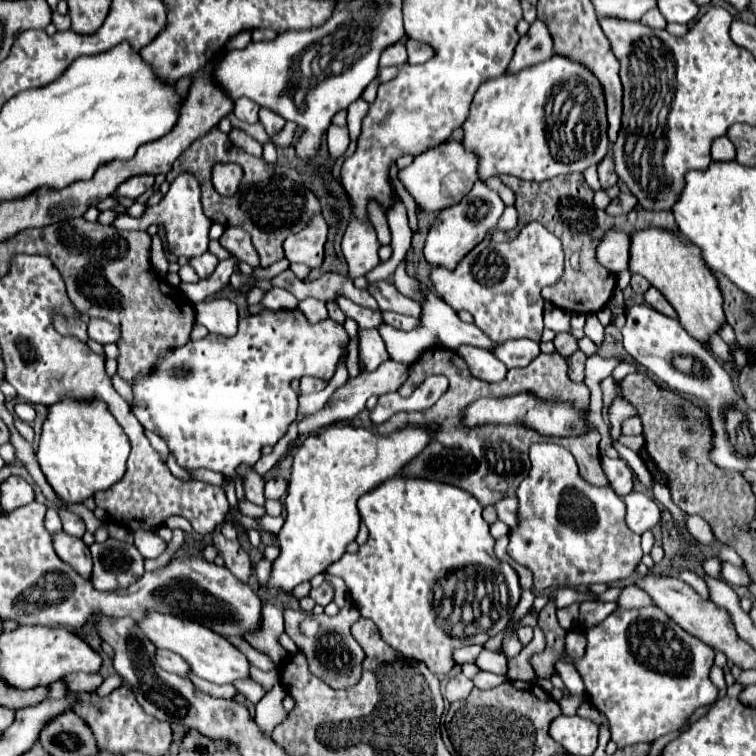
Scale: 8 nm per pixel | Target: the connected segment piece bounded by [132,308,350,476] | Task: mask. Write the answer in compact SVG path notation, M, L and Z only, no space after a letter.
M300 308L262 310L260 314L242 318L238 332L232 338L206 336L202 340L190 340L168 352L168 358L164 358L148 376L136 378L132 384L134 416L144 428L166 440L182 468L208 468L234 476L238 464L256 464L262 446L274 446L296 418L298 396L294 396L290 382L302 376L330 380L340 358L348 354L348 344L350 336L344 324L330 318L312 324Z

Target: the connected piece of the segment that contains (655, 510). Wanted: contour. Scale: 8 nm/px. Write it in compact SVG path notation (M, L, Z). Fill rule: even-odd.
M632 492L624 498L624 502L626 502L626 524L636 534L652 530L660 522L660 508L656 500L652 500L650 496Z

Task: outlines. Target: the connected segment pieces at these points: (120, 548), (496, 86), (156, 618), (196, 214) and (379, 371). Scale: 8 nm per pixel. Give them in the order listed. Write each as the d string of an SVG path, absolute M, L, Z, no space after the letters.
M108 538L102 544L94 542L90 552L94 560L90 582L96 590L128 588L144 574L144 556L138 552L136 544Z
M552 56L546 62L540 62L532 68L526 68L514 76L500 76L494 80L484 82L470 106L470 114L464 128L462 144L466 150L472 150L478 156L478 176L480 180L488 180L494 176L516 176L520 180L532 180L542 182L560 174L570 172L584 172L588 166L596 166L600 160L586 160L578 158L576 162L556 162L548 150L548 130L544 130L544 106L548 104L552 96L552 86L560 86L560 82L568 82L568 78L580 78L582 82L588 82L588 90L594 98L598 118L604 118L604 96L602 88L596 82L596 78L580 64L570 62L562 56Z
M148 612L146 620L140 620L138 626L148 634L148 638L158 648L172 650L172 652L180 654L190 664L190 670L198 678L204 678L204 680L214 682L214 684L234 684L236 680L250 678L248 658L232 642L228 642L224 636L212 632L210 628L206 628L198 622L182 620L178 616L168 616L168 614L160 614L160 612Z
M180 174L172 184L164 200L156 206L146 208L146 212L140 218L132 218L128 214L122 214L114 226L120 230L146 230L150 224L164 224L166 228L166 242L174 256L200 256L208 250L208 230L212 222L204 216L200 206L200 186L198 180L192 174Z
M386 360L384 364L380 364L374 372L362 372L358 378L350 378L340 390L336 390L336 394L332 396L332 406L328 408L322 408L320 412L312 414L312 416L306 416L300 424L298 424L298 432L300 434L312 434L314 430L318 428L324 428L324 426L330 426L330 424L336 424L336 422L342 422L342 420L350 420L350 418L356 418L364 408L366 408L366 400L370 396L382 396L382 394L388 394L388 392L398 392L398 388L406 382L410 374L410 364L402 364L402 362L394 362L394 360Z

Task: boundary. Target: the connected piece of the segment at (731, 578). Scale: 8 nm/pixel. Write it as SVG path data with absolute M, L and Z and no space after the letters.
M720 560L722 564L722 578L728 582L728 584L740 584L740 586L748 586L750 584L750 576L746 572L746 568L738 568L726 560Z

